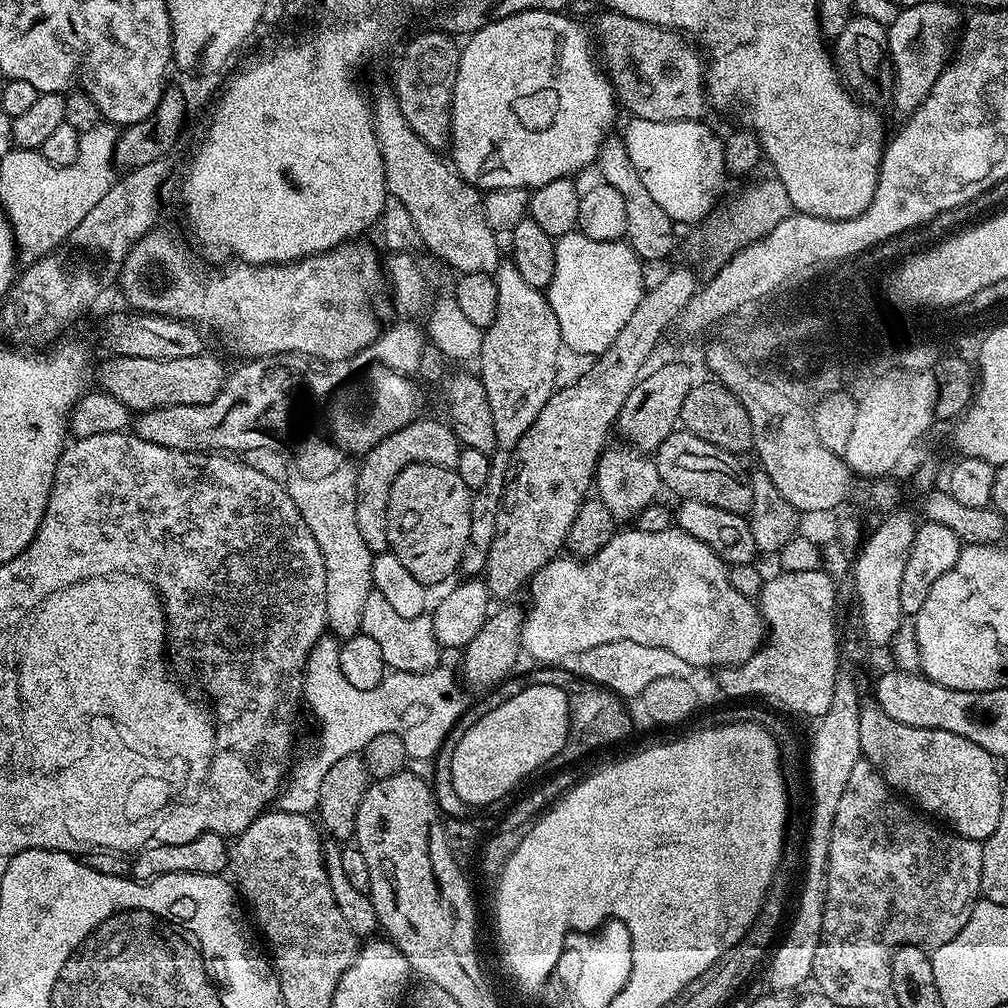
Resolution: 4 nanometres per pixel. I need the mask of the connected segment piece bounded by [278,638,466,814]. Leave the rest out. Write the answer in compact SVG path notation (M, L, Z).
M322 638L322 639L320 639L320 641L318 641L316 643L316 645L314 646L314 650L312 650L310 652L310 658L308 659L308 665L307 665L307 667L304 668L304 675L305 676L304 676L304 698L303 698L303 703L306 705L307 711L308 711L308 708L309 708L310 711L312 711L312 716L313 716L314 719L316 719L317 726L320 727L320 737L318 737L317 740L316 740L316 753L314 753L313 756L309 758L309 760L297 759L295 761L294 767L291 769L290 775L287 777L286 787L283 789L283 791L281 791L281 793L278 797L278 808L279 808L279 811L281 811L281 812L302 812L302 813L305 813L305 814L315 813L317 811L317 809L319 809L319 806L320 806L320 787L322 786L322 778L326 778L326 770L330 770L330 766L334 766L334 762L338 762L338 758L346 758L347 756L354 756L354 755L363 753L364 747L367 746L367 744L369 744L370 742L374 742L374 738L378 734L394 734L398 738L402 738L402 742L404 743L404 745L406 746L406 750L408 751L408 760L409 761L412 761L412 762L414 762L414 760L428 760L428 761L431 761L438 754L438 750L442 746L442 742L446 738L446 734L450 730L450 726L454 726L454 722L458 722L458 718L461 716L461 714L464 713L464 709L466 707L466 699L464 700L464 692L463 692L462 689L460 689L461 681L458 679L458 676L457 676L458 681L456 681L455 674L452 673L450 669L444 668L445 666L437 666L437 667L432 668L431 670L429 670L429 672L394 672L394 671L389 671L387 673L387 675L385 675L385 677L384 677L384 683L379 684L378 686L374 686L374 690L358 690L357 688L355 688L354 685L351 684L351 682L348 681L348 679L346 679L346 674L342 674L342 666L340 665L340 645L341 645L341 641L339 639L336 639L336 638Z

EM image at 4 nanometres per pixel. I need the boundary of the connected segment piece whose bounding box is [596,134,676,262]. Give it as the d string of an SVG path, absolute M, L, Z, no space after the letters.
M612 134L604 140L603 146L599 150L597 156L596 170L599 170L601 181L618 190L624 197L627 219L627 238L629 247L641 259L641 261L649 262L648 260L662 260L674 248L676 236L673 221L662 206L651 197L650 192L646 190L646 186L642 183L642 178L634 170L633 163L630 162L629 151L626 150L623 137Z

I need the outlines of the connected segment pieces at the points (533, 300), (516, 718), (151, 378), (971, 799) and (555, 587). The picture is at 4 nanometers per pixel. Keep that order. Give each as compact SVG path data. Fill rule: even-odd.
M501 262L494 275L498 286L498 314L483 333L481 348L484 349L484 372L488 372L486 398L493 412L499 451L491 457L492 473L490 478L486 478L486 486L475 489L472 497L470 542L459 567L459 571L468 578L479 577L487 569L500 503L509 482L509 454L515 453L517 442L524 437L526 430L530 430L538 414L542 414L542 406L546 406L553 392L557 391L556 367L562 353L558 318L554 316L547 295L530 286L514 263ZM503 451L508 452L508 456Z
M529 684L522 694L514 694L514 698L478 718L466 730L462 742L454 746L454 790L458 790L458 798L470 806L502 799L519 780L550 764L567 742L570 724L568 699L558 686Z
M211 354L194 358L108 358L100 368L99 387L120 399L133 413L149 412L152 408L169 408L187 404L208 404L224 389L226 368Z
M875 702L860 709L858 742L861 757L876 767L889 788L903 794L917 809L937 821L945 820L940 822L958 836L983 842L994 834L1006 788L1000 785L997 757L982 746L974 746L970 738L950 734L950 730L906 726L890 718Z
M632 526L629 532L617 531L598 553L588 559L577 559L571 555L564 554L548 563L545 568L538 570L538 574L530 581L530 593L532 592L532 605L527 605L524 617L524 629L522 630L522 648L528 652L544 666L556 666L561 662L568 662L571 658L579 657L580 653L590 650L594 646L602 646L606 642L642 642L642 646L662 646L662 650L670 650L670 654L678 654L678 658L690 662L693 669L712 668L719 670L734 664L741 664L751 658L756 653L756 649L764 643L766 639L766 629L763 620L760 619L760 609L755 603L752 604L732 585L732 580L728 577L729 565L721 560L720 555L706 542L698 542L698 538L690 538L681 528L671 526L664 528L661 533L646 533Z

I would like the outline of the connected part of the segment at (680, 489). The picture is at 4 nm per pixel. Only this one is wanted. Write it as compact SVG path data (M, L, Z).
M677 430L657 448L654 459L658 466L660 483L676 495L676 498L706 502L706 506L718 506L718 510L730 510L743 516L752 510L752 482L749 469L739 464L737 453L712 445L694 433Z

